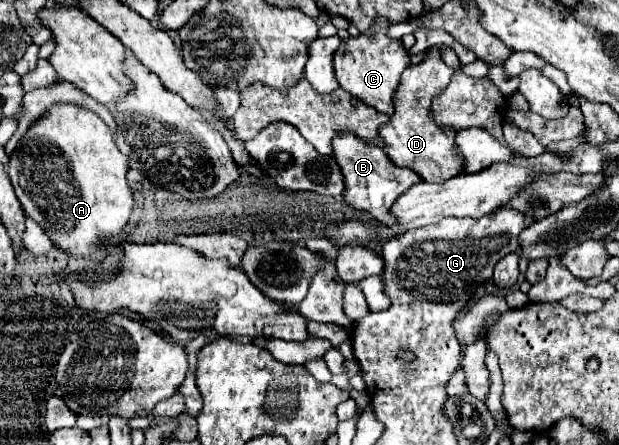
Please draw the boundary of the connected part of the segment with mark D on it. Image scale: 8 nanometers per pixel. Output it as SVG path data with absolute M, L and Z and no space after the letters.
M433 48L421 64L409 66L403 72L401 84L395 92L395 112L389 116L389 122L379 128L379 136L385 142L387 156L395 164L399 164L401 168L411 168L427 182L441 184L451 176L463 174L463 158L455 152L455 130L439 128L431 118L433 96L449 84L455 72L441 60L437 50L439 48Z

